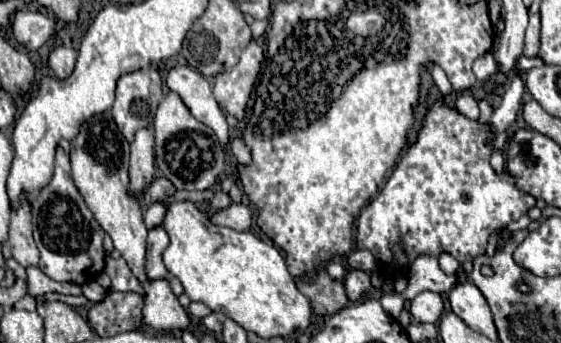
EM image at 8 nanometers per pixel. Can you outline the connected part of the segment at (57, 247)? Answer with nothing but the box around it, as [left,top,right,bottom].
[32,146,104,284]

